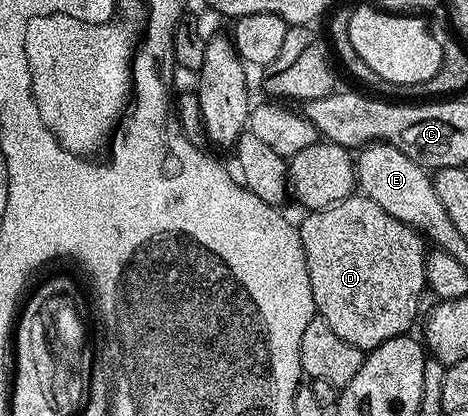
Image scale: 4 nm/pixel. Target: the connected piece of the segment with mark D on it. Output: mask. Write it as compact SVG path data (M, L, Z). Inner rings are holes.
M363 195L347 197L325 209L311 210L307 216L308 218L304 222L299 222L298 228L304 254L308 260L308 274L310 275L310 285L314 291L314 303L316 304L317 314L325 317L330 323L330 327L334 327L336 334L342 339L346 339L346 343L350 343L354 347L365 351L376 349L382 343L386 343L386 339L405 336L411 330L408 328L416 321L416 312L420 309L420 296L426 293L426 282L424 279L426 275L426 267L424 266L426 258L426 248L424 249L424 245L426 246L425 238L417 230L413 229L412 226L394 219L394 215L390 215L382 207L378 207L378 203L374 203L370 198Z

